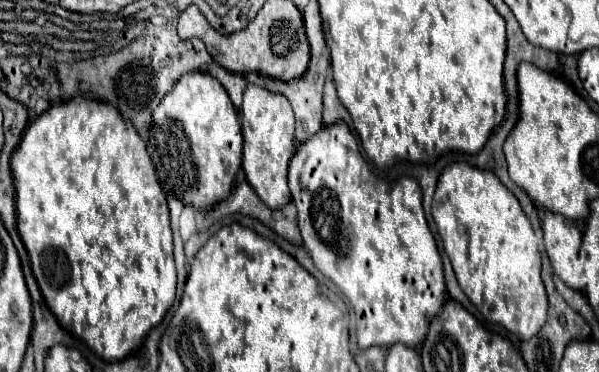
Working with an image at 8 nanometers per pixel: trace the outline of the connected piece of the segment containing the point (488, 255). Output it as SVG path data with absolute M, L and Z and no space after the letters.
M453 163L447 165L439 175L431 215L461 289L483 313L483 317L521 335L521 339L533 337L533 333L541 329L541 323L545 323L547 295L541 281L541 255L537 249L537 237L517 197L491 171L471 167L469 163Z

